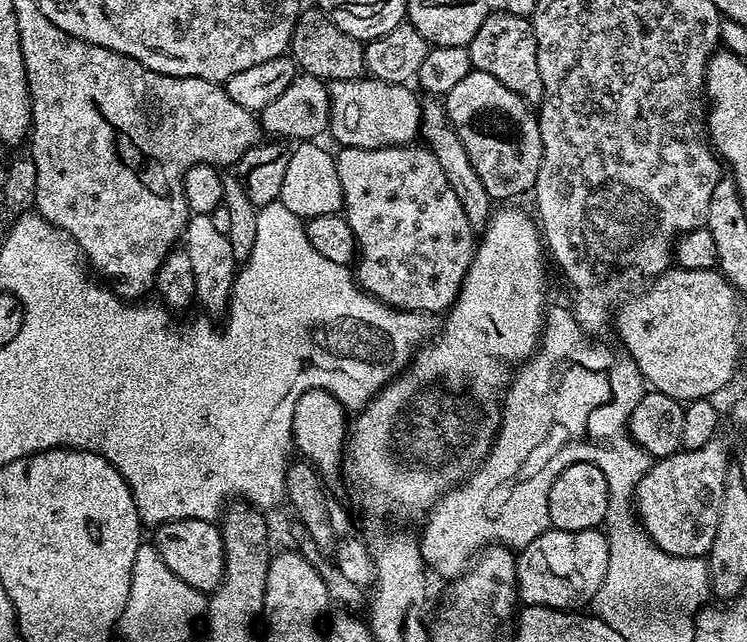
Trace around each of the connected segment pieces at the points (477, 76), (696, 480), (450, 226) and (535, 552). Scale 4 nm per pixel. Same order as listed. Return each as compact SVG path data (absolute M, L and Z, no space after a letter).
M473 70L443 97L442 103L493 201L512 202L515 196L535 189L538 166L542 166L542 134L537 113L527 100L514 90L506 90L494 74Z
M717 438L706 442L706 446L698 446L698 450L689 448L676 452L672 456L659 457L649 467L648 473L636 483L634 508L638 519L644 526L648 537L666 554L671 556L707 557L708 551L717 533L718 513L722 506L722 486L726 486L726 470L730 463L728 448Z
M423 146L341 147L339 151L335 158L338 182L342 182L344 195L342 215L348 220L359 249L354 264L357 284L375 300L392 308L429 314L447 313L455 304L468 267L472 265L474 233L466 218L466 210L462 210L462 202L458 202L458 194L450 190L450 182L446 182L446 174L442 174L442 166L438 166L438 158Z
M600 528L567 532L551 530L519 549L516 556L516 587L525 605L580 610L597 599L600 588L609 579L612 550L607 535Z

